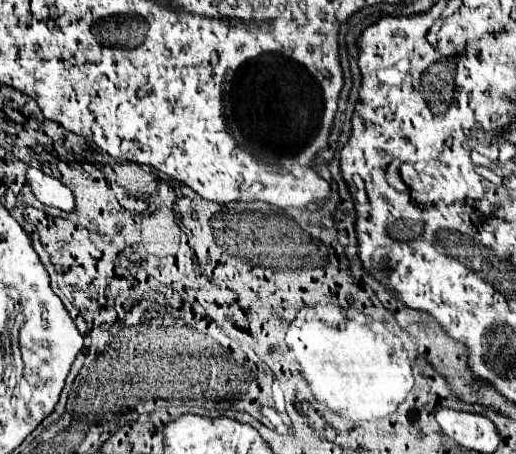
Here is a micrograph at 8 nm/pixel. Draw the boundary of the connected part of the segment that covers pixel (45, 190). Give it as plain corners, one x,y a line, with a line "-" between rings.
29,168
27,182
29,182
35,198
41,200
43,204
65,210
65,212
75,212
77,210
73,192
61,180
53,178
53,176
47,176
37,168

